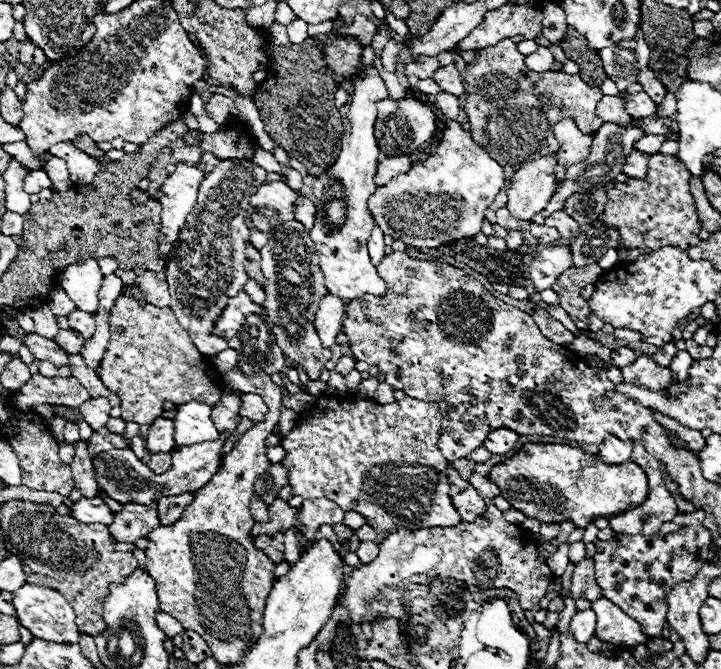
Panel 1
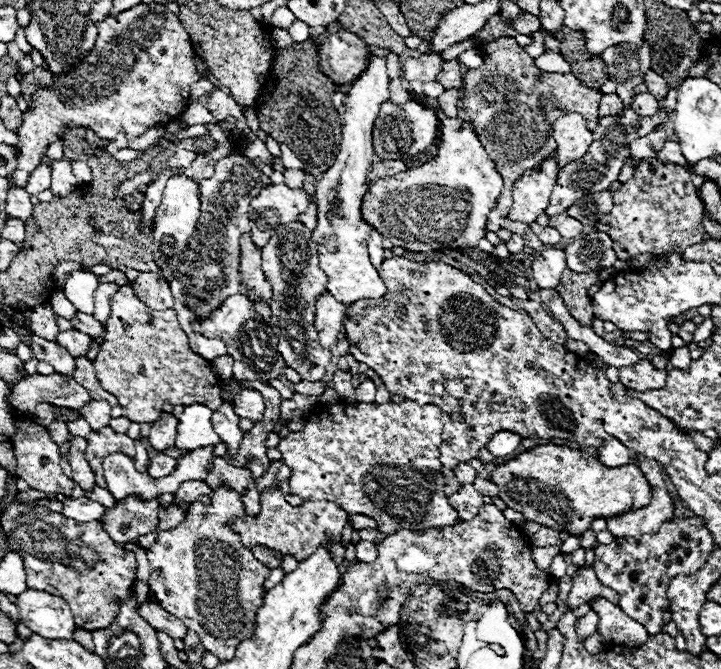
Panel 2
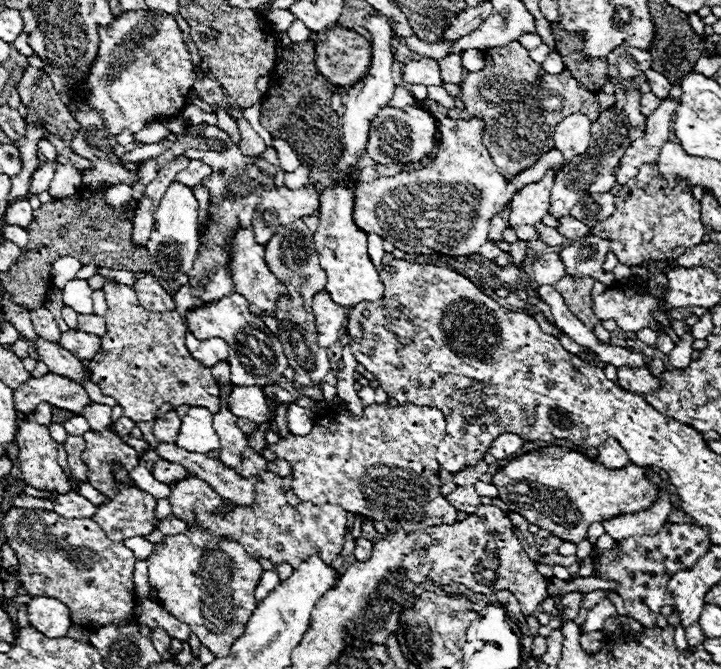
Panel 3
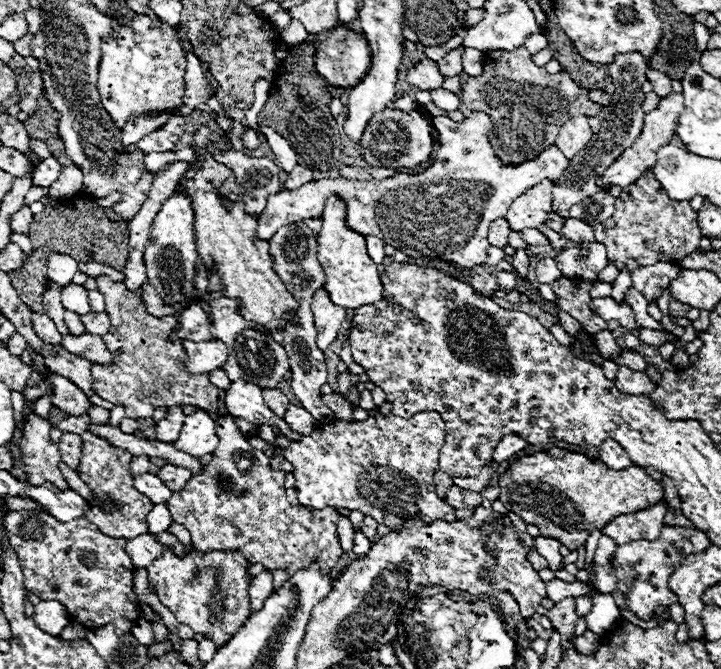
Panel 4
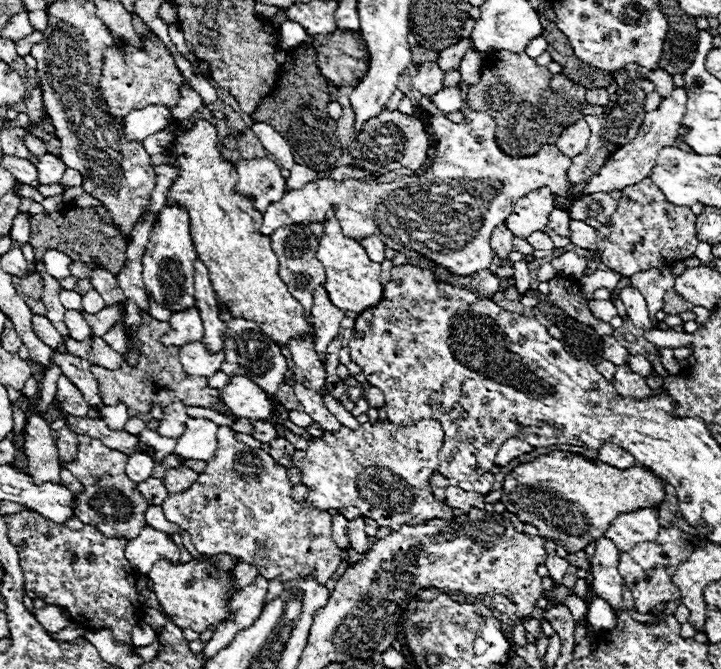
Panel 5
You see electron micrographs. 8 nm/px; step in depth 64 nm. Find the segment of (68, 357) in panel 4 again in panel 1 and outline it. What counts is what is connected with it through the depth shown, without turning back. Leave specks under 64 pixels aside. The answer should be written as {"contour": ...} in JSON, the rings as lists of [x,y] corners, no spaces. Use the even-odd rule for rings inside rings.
{"contour":[[[28,333],[24,346],[28,346],[28,350],[38,360],[50,360],[52,364],[68,364],[68,354],[54,340],[48,340],[36,333]]]}

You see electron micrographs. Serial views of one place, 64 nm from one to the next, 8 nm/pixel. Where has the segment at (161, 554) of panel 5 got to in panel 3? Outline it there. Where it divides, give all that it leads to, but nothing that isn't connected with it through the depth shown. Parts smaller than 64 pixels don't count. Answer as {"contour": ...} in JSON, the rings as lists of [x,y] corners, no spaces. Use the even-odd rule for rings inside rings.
{"contour":[[[136,536],[136,538],[130,538],[130,540],[124,540],[124,546],[132,548],[136,558],[148,558],[152,554],[152,550],[154,550],[154,544],[144,540],[144,536]]]}

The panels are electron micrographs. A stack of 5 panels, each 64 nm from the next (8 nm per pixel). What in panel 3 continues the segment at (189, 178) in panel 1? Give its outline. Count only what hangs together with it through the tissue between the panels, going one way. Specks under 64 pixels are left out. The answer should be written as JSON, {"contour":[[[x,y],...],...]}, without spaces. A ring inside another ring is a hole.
{"contour":[[[172,182],[168,186],[162,204],[156,210],[152,236],[146,248],[150,254],[150,262],[154,264],[152,274],[158,278],[164,290],[174,294],[178,286],[188,284],[186,272],[192,268],[192,260],[196,258],[196,248],[198,248],[198,200],[194,198],[190,186],[180,182]]]}

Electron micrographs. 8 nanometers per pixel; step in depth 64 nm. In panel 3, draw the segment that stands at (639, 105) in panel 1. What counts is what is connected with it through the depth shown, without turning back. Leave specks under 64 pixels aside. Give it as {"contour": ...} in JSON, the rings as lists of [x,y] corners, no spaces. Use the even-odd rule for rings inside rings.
{"contour":[[[652,92],[642,94],[642,98],[640,98],[640,112],[644,112],[644,116],[650,116],[658,106],[660,106],[660,98],[656,98]]]}

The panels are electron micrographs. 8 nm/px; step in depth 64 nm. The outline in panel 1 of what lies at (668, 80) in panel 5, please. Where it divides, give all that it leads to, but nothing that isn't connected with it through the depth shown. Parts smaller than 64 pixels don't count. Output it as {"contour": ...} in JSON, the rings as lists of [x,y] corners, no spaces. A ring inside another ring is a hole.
{"contour":[[[644,68],[642,72],[640,72],[640,76],[638,76],[638,82],[644,86],[644,92],[650,96],[652,101],[659,105],[666,94],[668,94],[668,90],[664,88],[664,84],[660,84],[660,80],[654,76],[654,72],[652,70],[648,70],[648,68]]]}

